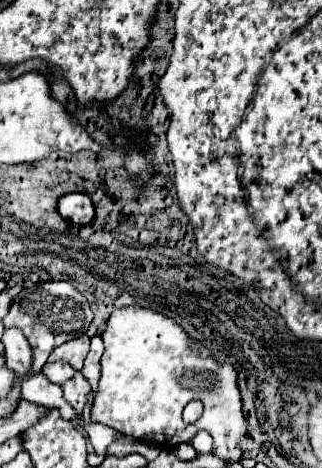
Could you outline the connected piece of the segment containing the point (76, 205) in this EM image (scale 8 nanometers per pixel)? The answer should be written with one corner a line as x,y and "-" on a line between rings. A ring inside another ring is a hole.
69,193
57,205
61,217
75,225
89,225
95,219
95,207
85,193

